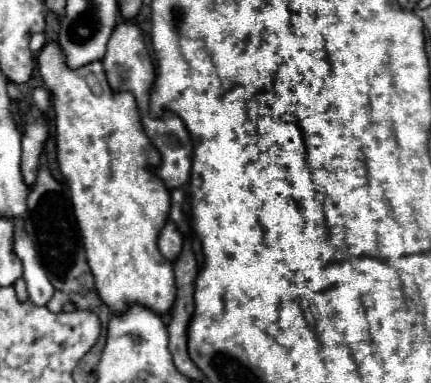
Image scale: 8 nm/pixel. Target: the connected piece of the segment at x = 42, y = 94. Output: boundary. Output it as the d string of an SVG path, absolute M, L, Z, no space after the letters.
M37 87L37 89L33 91L33 99L35 99L39 111L43 111L43 113L45 113L45 111L49 109L49 105L51 105L51 97L49 97L49 93L47 93L43 87Z

